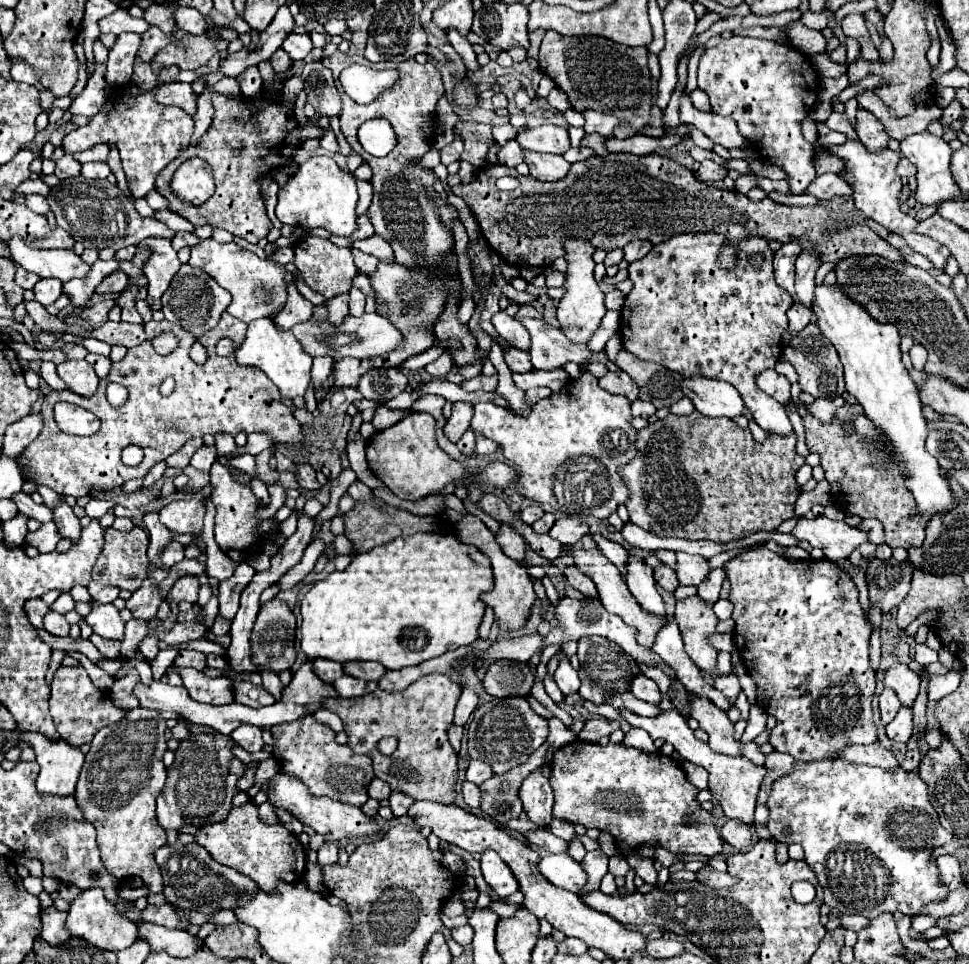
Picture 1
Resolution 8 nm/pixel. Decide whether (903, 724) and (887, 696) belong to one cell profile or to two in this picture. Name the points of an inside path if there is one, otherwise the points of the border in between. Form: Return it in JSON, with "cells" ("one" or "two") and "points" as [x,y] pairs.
{"cells":"two","points":[[886,726],[890,722],[893,722],[893,719],[895,719],[897,713],[899,712],[899,709],[902,706]]}

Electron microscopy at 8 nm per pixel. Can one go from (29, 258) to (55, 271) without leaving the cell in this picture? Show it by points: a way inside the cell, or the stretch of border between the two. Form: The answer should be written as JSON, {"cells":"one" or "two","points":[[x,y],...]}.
{"cells":"one","points":[[43,264]]}

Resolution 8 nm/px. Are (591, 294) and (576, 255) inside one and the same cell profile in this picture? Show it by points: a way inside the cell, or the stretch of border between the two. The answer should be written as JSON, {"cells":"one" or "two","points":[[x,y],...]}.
{"cells":"one","points":[[579,275]]}

